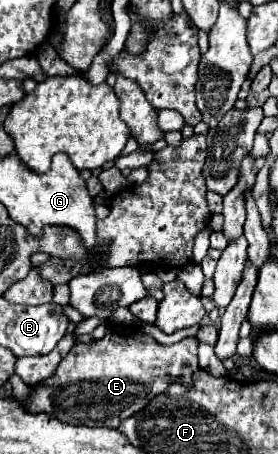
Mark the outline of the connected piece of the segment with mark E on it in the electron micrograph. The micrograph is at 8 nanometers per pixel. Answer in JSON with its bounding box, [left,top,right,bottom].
[20,323,198,429]

